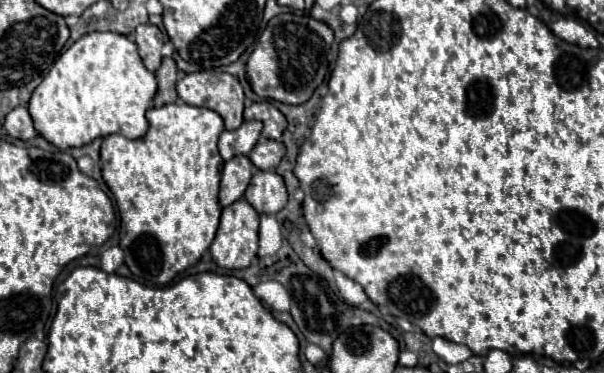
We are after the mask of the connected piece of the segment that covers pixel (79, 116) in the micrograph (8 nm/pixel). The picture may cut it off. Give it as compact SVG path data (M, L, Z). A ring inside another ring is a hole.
M90 32L76 40L50 68L42 84L34 90L28 110L34 120L34 128L50 144L66 150L90 144L96 138L110 134L122 134L126 138L142 138L148 132L146 110L152 106L156 94L156 78L144 66L136 42L118 32Z

